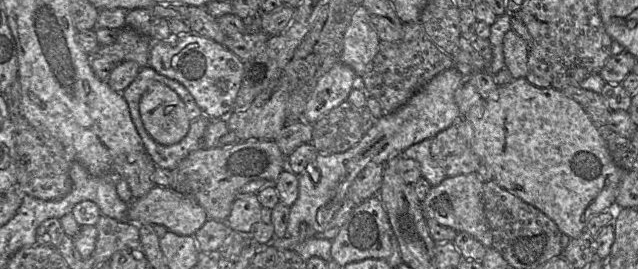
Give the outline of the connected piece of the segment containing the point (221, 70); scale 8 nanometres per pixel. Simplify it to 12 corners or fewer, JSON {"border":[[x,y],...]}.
{"border":[[192,32],[153,42],[149,67],[204,116],[232,112],[245,63]]}

